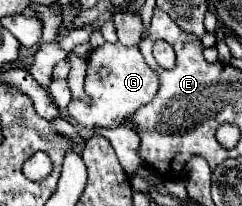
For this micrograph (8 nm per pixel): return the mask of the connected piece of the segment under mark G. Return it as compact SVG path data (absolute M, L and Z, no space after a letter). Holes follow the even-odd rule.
M120 42L116 44L104 44L88 56L88 68L86 68L86 78L84 78L84 92L90 98L90 102L84 100L72 100L68 104L68 114L72 120L76 120L82 128L94 128L94 126L118 126L122 120L130 114L134 114L140 106L148 104L160 88L158 74L146 64L144 56L136 46L122 46ZM100 68L108 68L108 76L100 76Z

